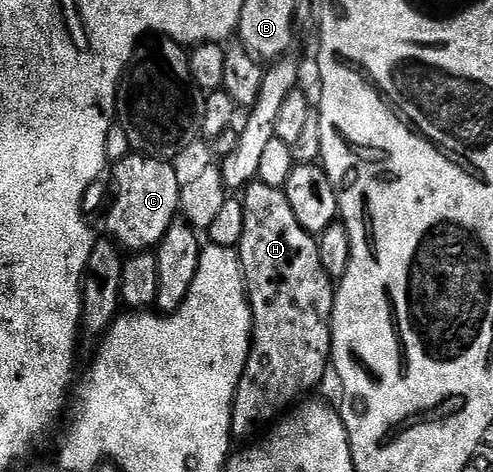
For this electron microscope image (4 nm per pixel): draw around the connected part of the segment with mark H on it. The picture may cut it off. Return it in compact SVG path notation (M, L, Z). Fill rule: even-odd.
M255 181L244 188L240 198L244 209L244 233L236 250L242 263L254 331L250 335L250 356L234 394L230 433L235 440L250 441L283 413L289 412L299 400L309 396L313 387L320 386L326 371L328 375L332 363L330 315L334 311L336 283L328 277L324 265L320 263L317 238L309 235L300 221L296 221L296 213L292 213L292 205L288 205L283 188Z

